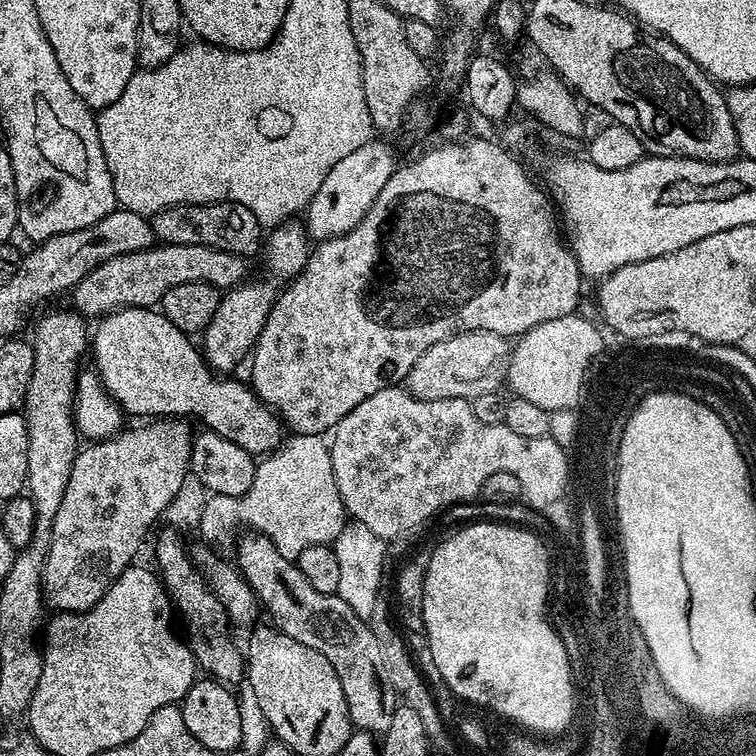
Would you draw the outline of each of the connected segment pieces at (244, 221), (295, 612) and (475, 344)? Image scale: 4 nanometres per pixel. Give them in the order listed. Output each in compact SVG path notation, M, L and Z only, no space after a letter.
M229 200L216 204L179 204L162 210L151 217L152 229L157 241L165 244L189 244L190 246L210 246L214 250L226 250L245 258L259 253L262 248L262 226L258 218L246 206Z
M261 534L241 535L235 541L235 563L244 575L244 580L254 590L257 601L268 611L271 623L282 634L290 634L294 642L302 642L302 646L310 646L310 650L318 650L330 666L334 666L334 674L338 674L338 682L342 682L342 694L346 694L346 706L353 725L361 732L383 734L390 726L390 718L394 718L394 710L398 707L398 697L386 678L386 666L382 666L382 646L374 634L371 623L362 619L337 594L322 594L322 590L314 590L306 574L291 559L283 556L271 538Z
M490 330L459 332L442 342L434 342L410 370L406 381L407 391L419 400L462 398L471 402L478 394L500 392L508 379L508 365L513 345L509 337L499 336Z

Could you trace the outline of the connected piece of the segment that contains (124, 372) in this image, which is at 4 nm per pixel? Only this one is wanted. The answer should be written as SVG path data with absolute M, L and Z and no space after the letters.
M155 307L150 308L119 308L117 312L109 312L107 316L99 321L100 324L95 325L94 335L90 340L90 356L96 359L94 365L95 371L98 373L101 383L104 384L105 390L112 396L112 398L119 404L120 411L132 416L144 416L140 418L193 418L197 416L198 419L204 420L203 427L209 432L216 432L222 438L229 439L230 442L237 443L242 449L248 451L251 456L255 458L263 457L265 454L274 453L285 439L286 428L279 416L273 412L272 407L264 403L263 400L257 396L256 392L244 381L232 380L236 378L225 378L223 375L212 371L208 366L207 360L204 359L201 349L192 345L193 337L187 332L178 330L178 326L174 326L174 322L170 322L164 313L157 310Z

